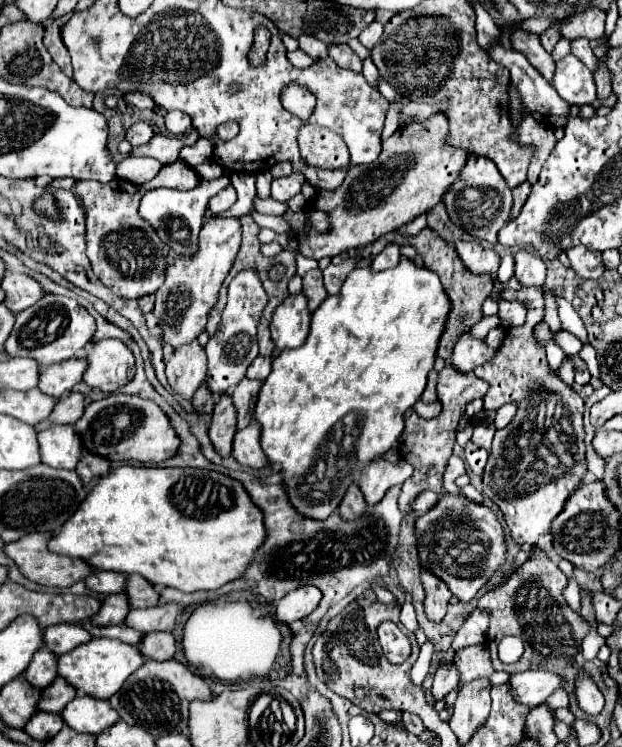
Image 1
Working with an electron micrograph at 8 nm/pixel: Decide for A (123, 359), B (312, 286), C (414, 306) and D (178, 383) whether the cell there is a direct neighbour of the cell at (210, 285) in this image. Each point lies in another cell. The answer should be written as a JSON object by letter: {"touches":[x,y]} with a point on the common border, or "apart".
{"A":"apart","B":"apart","C":"apart","D":{"touches":[183,344]}}

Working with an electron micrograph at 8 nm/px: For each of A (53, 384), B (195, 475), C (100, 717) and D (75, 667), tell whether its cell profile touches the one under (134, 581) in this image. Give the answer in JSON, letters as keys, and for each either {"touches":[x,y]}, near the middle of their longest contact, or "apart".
{"A":"apart","B":{"touches":[144,578]},"C":"apart","D":"apart"}

